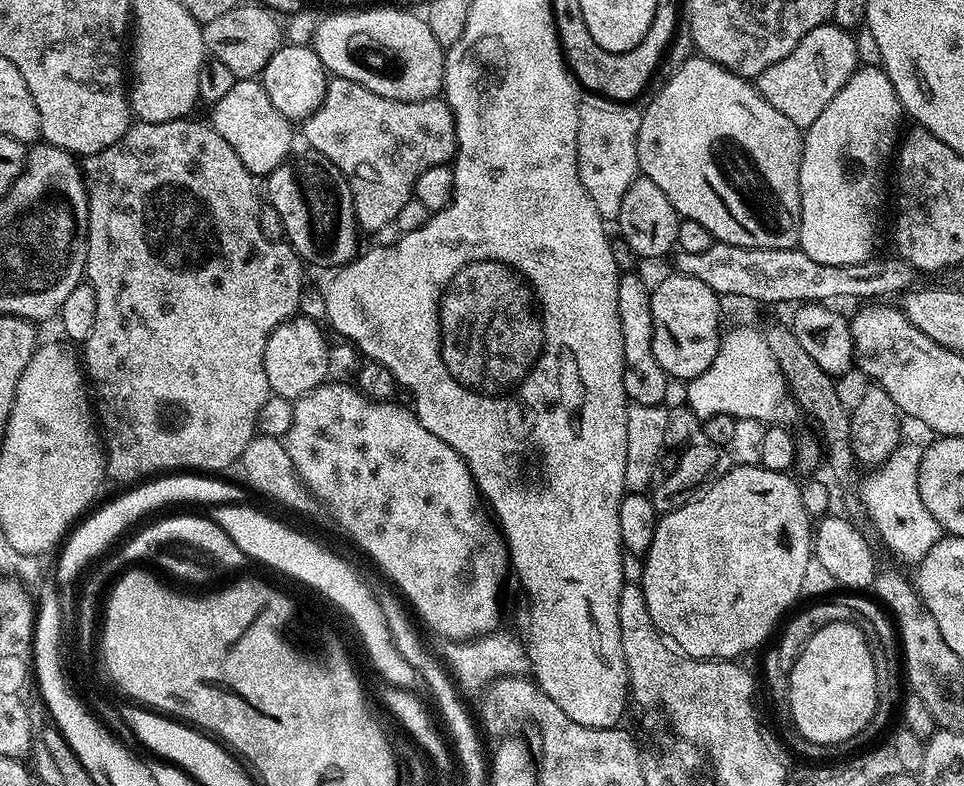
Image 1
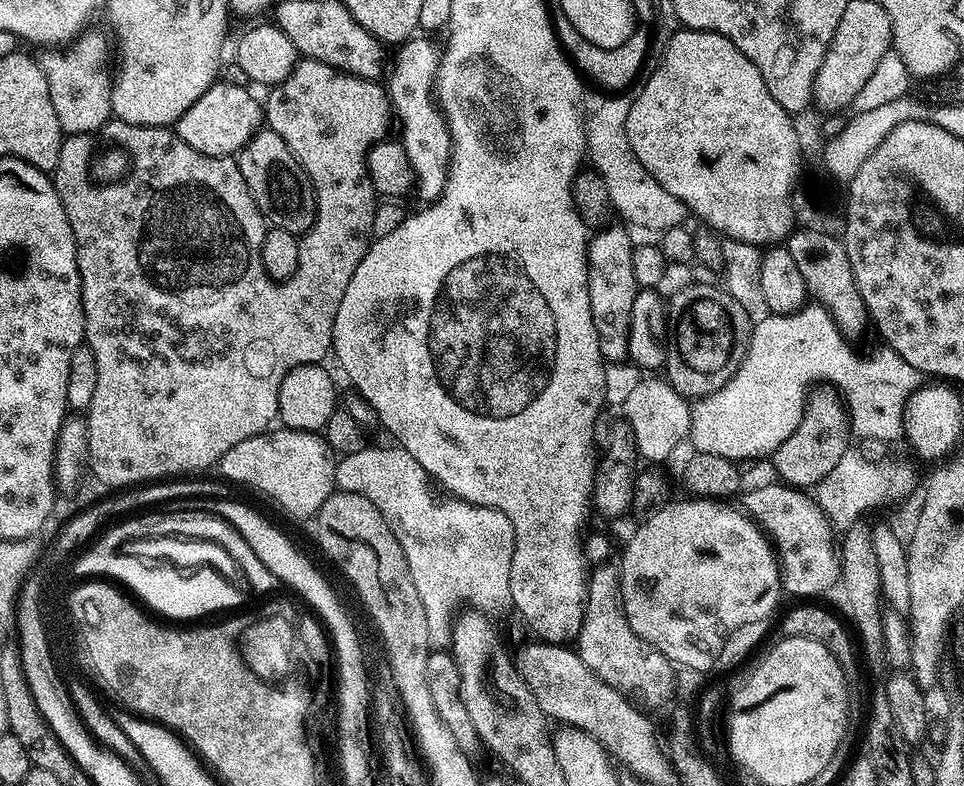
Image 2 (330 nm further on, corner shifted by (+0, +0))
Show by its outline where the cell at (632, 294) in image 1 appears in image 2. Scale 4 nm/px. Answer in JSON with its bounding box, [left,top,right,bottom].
[588,228,638,365]

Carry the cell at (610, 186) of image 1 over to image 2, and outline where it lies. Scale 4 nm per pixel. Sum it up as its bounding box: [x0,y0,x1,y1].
[586,95,690,234]

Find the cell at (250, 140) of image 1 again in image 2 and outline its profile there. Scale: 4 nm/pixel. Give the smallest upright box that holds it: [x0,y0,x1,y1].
[176,82,262,157]

